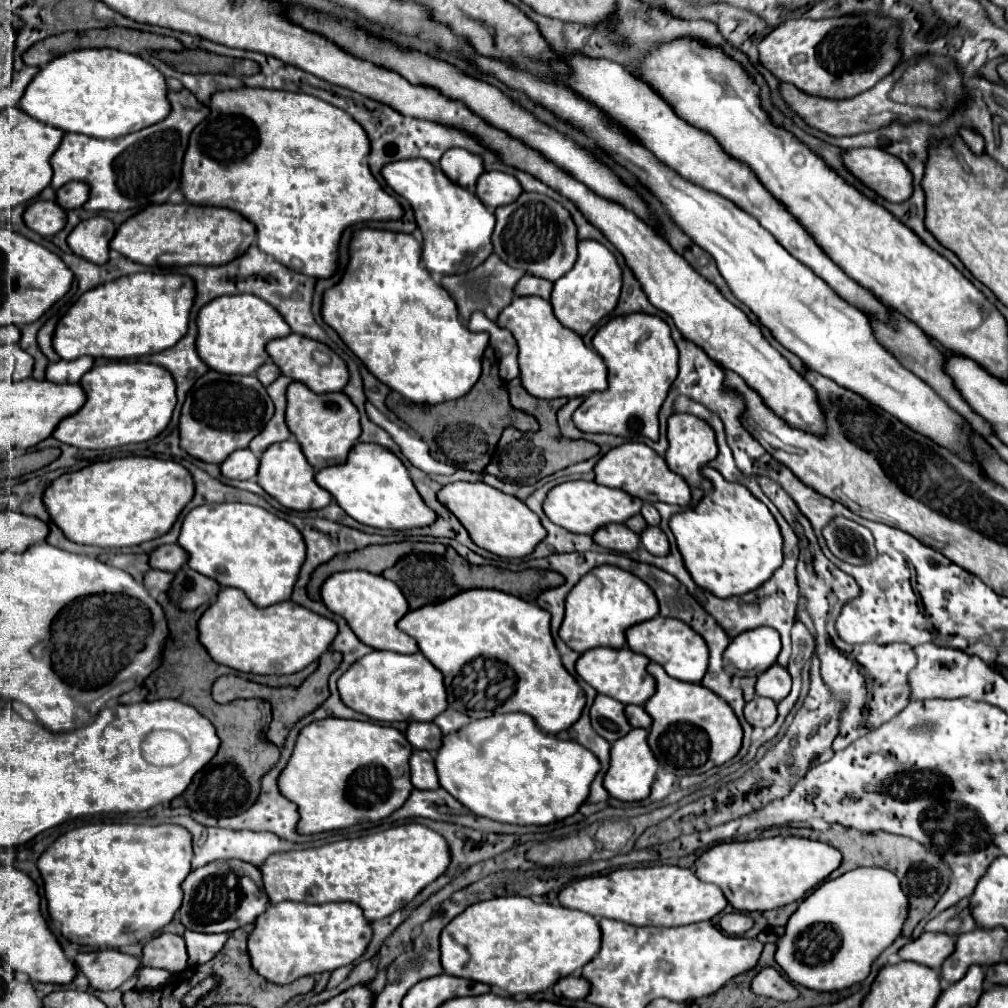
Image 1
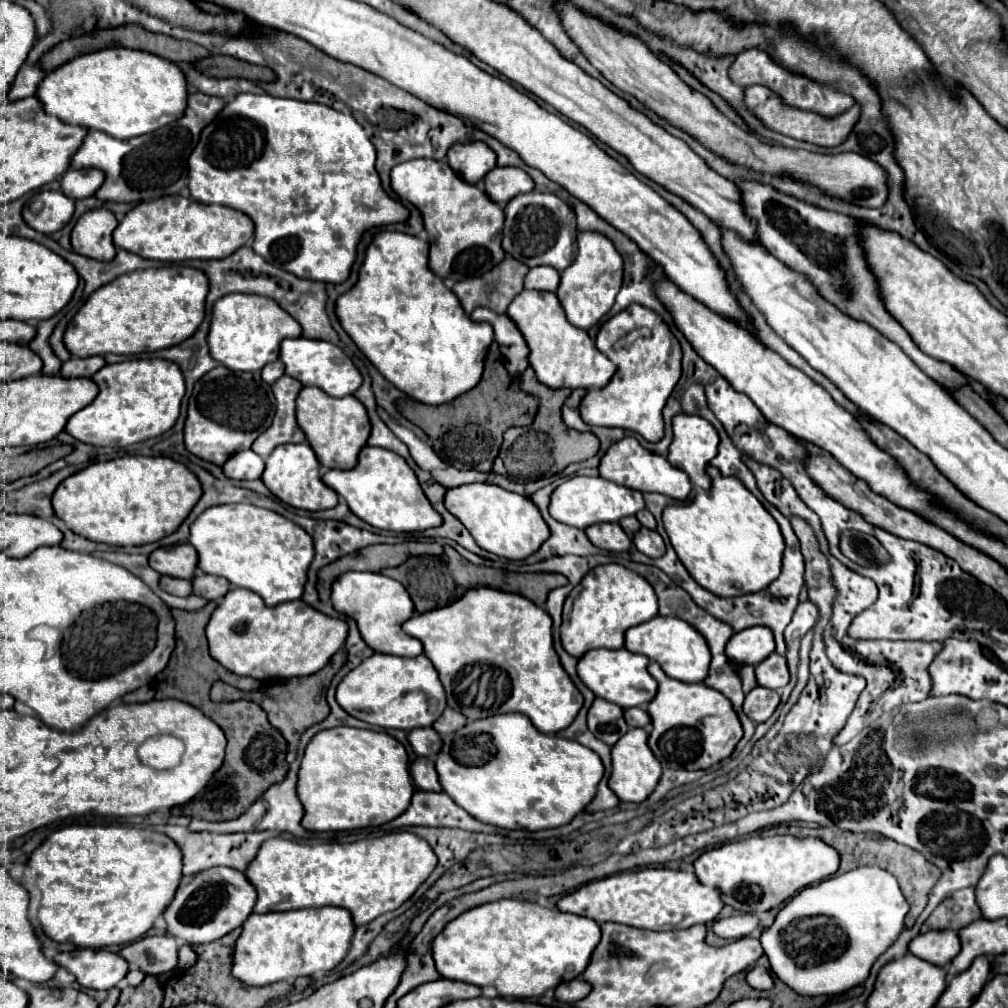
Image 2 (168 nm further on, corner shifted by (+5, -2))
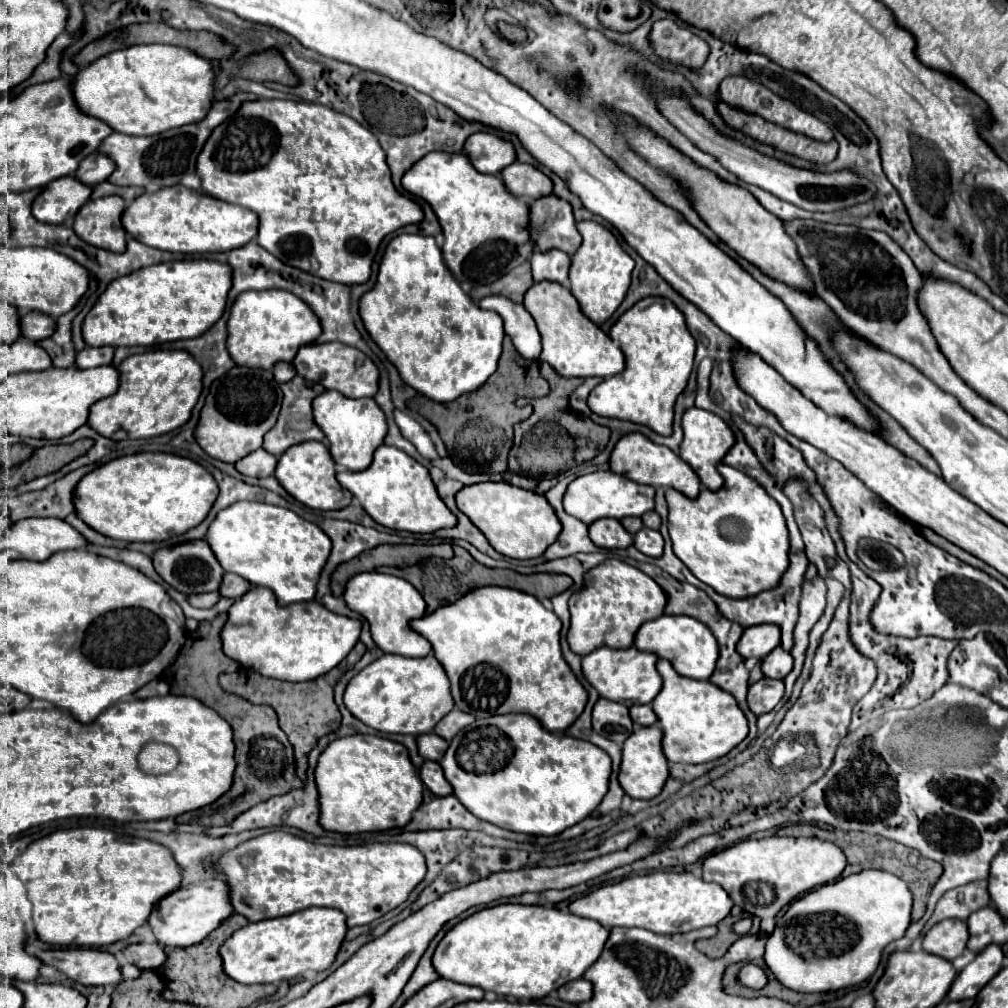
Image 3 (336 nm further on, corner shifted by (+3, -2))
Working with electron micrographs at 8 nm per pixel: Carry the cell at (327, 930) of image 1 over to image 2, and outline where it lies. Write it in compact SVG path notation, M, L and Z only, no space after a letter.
M339 907L297 909L281 913L253 913L235 943L233 975L247 985L271 985L285 979L327 973L335 969L351 949L355 923L349 911Z

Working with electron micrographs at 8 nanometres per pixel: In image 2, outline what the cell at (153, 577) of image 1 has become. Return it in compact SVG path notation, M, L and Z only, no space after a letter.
M161 577L159 579L159 587L171 595L179 595L179 597L187 597L191 595L191 581L185 579L173 579L173 577Z

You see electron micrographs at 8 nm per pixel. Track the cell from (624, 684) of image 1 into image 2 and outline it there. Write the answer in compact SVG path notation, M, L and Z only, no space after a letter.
M591 649L577 663L579 679L601 699L613 701L623 709L647 707L657 693L657 681L647 671L649 659L645 655L631 653L627 649Z

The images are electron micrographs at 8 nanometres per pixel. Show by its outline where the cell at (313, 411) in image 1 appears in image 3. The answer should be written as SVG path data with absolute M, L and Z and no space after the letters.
M325 391L313 401L315 423L321 427L329 441L329 451L337 465L349 471L363 471L373 461L373 451L383 445L387 435L387 419L375 399L351 399L339 391Z

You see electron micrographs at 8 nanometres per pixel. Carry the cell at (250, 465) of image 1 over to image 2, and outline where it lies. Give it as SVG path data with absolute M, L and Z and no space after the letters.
M239 451L237 455L229 457L223 465L223 473L229 479L259 479L263 473L263 459L253 451Z

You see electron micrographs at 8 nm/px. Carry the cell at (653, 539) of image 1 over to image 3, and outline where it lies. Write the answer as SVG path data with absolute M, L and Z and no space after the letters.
M643 527L637 535L635 535L635 547L647 555L647 557L661 557L663 553L663 537L659 531L647 529Z

